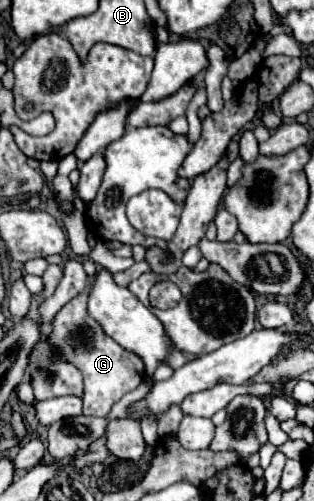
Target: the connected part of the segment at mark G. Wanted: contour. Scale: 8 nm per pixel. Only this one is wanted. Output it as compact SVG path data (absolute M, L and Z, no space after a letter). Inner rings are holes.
M81 292L71 302L67 302L53 320L51 342L63 350L65 358L71 360L85 378L83 394L83 414L85 416L105 416L115 402L119 402L129 390L137 388L143 380L145 366L143 360L121 348L113 338L109 338L101 326L87 314L87 294Z

